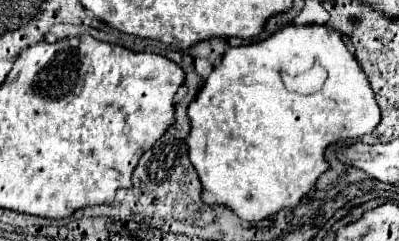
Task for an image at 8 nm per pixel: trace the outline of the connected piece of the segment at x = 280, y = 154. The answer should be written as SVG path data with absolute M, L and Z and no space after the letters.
M288 23L282 29L278 29L276 33L272 33L268 39L250 43L250 45L240 45L240 47L232 47L224 53L220 67L214 67L214 71L210 73L210 77L206 79L204 87L200 89L196 101L190 103L188 107L188 117L190 117L190 135L188 135L188 147L190 147L190 161L198 171L198 177L202 181L204 187L204 203L208 205L224 205L230 207L240 219L244 221L260 221L264 217L270 217L274 213L278 213L282 207L294 207L298 205L300 197L306 195L308 191L314 189L316 179L328 169L328 163L324 161L324 149L330 143L336 143L340 139L348 139L348 137L362 137L366 133L372 133L376 129L376 125L380 123L380 109L376 105L374 93L370 89L370 83L364 75L364 71L360 69L358 61L354 59L352 51L348 49L348 45L342 41L340 33L336 29L332 29L330 25L294 25Z

